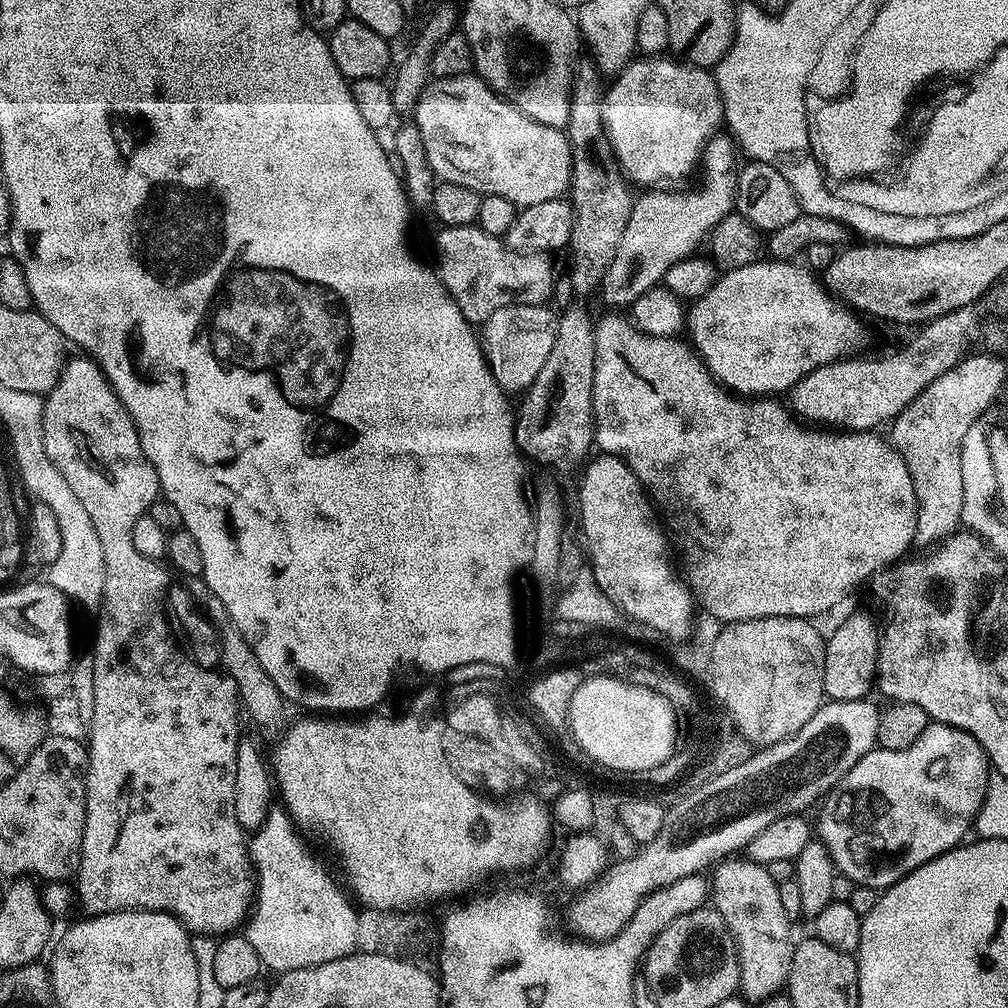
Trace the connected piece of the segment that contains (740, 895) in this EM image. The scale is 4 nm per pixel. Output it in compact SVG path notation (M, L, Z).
M732 862L721 863L715 869L716 877L713 875L710 880L710 896L732 937L736 962L740 967L739 995L748 1002L763 1002L777 995L788 982L794 947L792 932L788 929L790 912L782 902L779 885L771 880L765 865L728 863Z

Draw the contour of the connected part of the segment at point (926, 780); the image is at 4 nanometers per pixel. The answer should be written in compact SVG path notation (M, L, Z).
M936 721L930 722L912 746L898 751L886 751L881 748L872 749L844 775L843 780L840 781L836 790L838 799L831 797L823 801L823 804L825 804L820 810L818 822L814 824L817 837L827 850L833 867L841 875L848 877L848 879L859 887L883 890L899 881L908 872L912 872L918 866L924 865L926 861L930 861L934 857L941 856L950 849L957 847L965 839L964 834L975 823L975 818L983 804L989 775L990 765L988 763L988 756L972 735L962 731L960 728L950 727L949 724L938 723Z

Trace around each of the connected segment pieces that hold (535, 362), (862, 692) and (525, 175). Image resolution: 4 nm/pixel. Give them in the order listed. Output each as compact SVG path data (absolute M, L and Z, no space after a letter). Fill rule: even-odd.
M507 304L485 321L482 328L485 359L495 380L505 391L527 389L544 366L558 326L555 311L547 308L536 304Z
M864 612L848 616L824 645L824 694L828 700L863 700L874 688L882 632Z
M469 74L466 76L445 76L436 78L429 83L424 89L424 93L420 96L420 100L416 103L414 109L414 123L418 130L421 131L422 144L425 147L426 158L429 159L429 165L432 171L439 177L441 181L457 184L458 186L466 186L470 190L479 192L485 196L497 196L498 198L510 198L510 202L514 202L517 209L526 206L534 206L534 202L546 202L547 200L561 199L569 191L572 182L572 147L568 144L567 135L561 129L554 126L546 126L542 122L538 122L534 118L530 118L526 114L522 114L522 110L518 110L511 100L499 96L489 84L485 84L479 75Z

